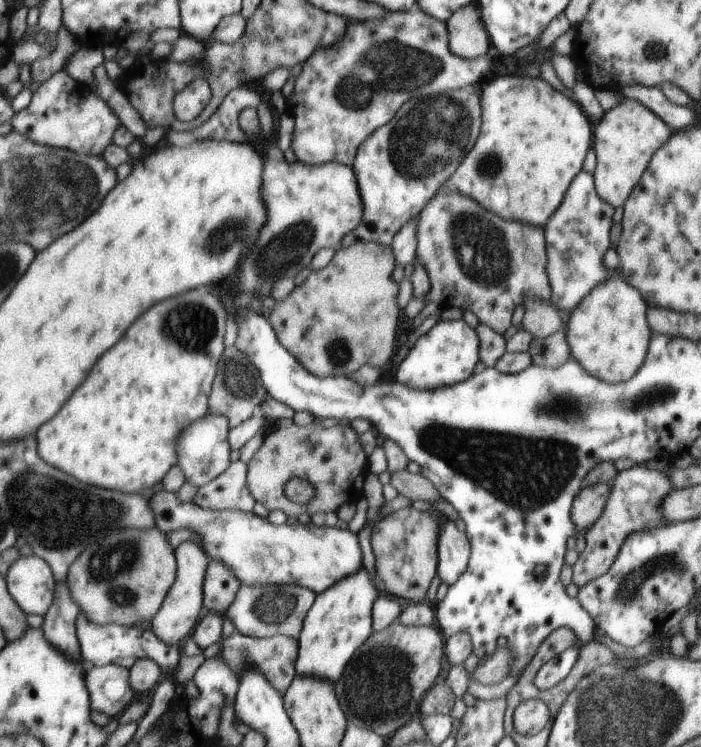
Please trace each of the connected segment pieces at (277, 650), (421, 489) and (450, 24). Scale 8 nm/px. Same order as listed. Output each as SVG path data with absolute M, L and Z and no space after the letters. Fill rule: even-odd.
M235 630L222 641L218 656L227 663L228 668L238 677L238 680L243 675L245 668L248 669L252 666L262 673L271 682L271 685L283 695L296 675L295 662L298 657L298 641L283 634L269 637L247 637Z
M406 469L391 473L390 482L398 494L406 496L412 501L426 500L433 506L441 500L441 494L432 486L432 483L424 478L422 473L410 473Z
M475 2L459 8L445 23L449 47L456 56L472 60L493 51L481 10Z

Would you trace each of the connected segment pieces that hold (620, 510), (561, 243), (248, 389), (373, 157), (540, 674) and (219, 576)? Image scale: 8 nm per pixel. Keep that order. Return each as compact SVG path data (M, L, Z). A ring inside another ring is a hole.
M646 464L618 472L611 486L611 493L602 516L584 532L586 548L573 565L572 580L579 590L592 579L606 574L622 548L628 535L648 531L670 522L661 511L662 501L674 490L669 472L648 468Z
M580 171L570 183L564 200L544 226L547 275L551 286L551 304L572 310L596 285L616 276L604 268L604 254L610 247L615 207L597 196L593 174Z
M236 345L226 347L218 361L216 378L211 386L208 399L208 410L211 415L222 415L228 418L230 428L238 426L247 418L250 418L257 408L260 408L264 399L268 396L263 387L258 369L250 362L250 359Z
M473 86L450 93L416 95L396 111L394 120L367 136L358 145L352 168L363 202L363 217L361 223L343 238L342 246L349 247L358 241L372 241L391 246L396 232L402 225L409 223L412 217L420 214L424 205L455 172L474 146L481 127L480 101L480 94Z
M574 648L567 649L557 657L552 658L537 672L535 685L540 690L546 690L556 686L566 678L566 675L575 665L577 658L578 652Z
M209 559L203 580L203 606L224 615L240 587L241 584L223 563Z

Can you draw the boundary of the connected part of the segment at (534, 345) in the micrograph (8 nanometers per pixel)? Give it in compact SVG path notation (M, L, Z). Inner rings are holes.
M560 329L546 338L533 337L529 353L534 365L556 369L571 356L565 331Z

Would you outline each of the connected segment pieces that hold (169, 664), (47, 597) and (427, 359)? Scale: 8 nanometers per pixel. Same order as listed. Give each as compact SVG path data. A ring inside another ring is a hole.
M82 612L78 613L75 631L81 648L81 658L89 667L115 664L130 669L138 659L143 658L154 660L164 674L174 675L179 667L181 654L178 646L165 643L156 635L154 636L152 631L146 636L144 631L135 626L129 627L118 623L97 625L90 622Z
M39 556L20 557L6 573L7 589L19 607L28 614L44 616L55 593L53 572Z
M463 319L438 321L411 346L396 367L394 380L422 390L452 386L470 378L479 360L479 338L474 329Z

